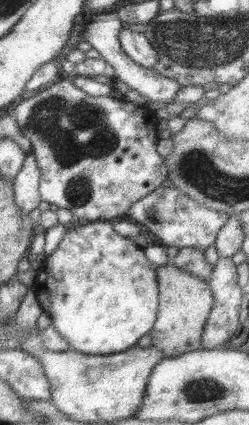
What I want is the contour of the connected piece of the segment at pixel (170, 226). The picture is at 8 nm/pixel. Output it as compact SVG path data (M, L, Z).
M162 185L151 194L138 200L124 215L123 218L130 218L153 232L164 246L177 246L186 248L194 246L200 250L207 250L215 244L220 229L226 224L231 214L223 211L216 211L206 206L197 204L192 198L172 186L164 188Z

